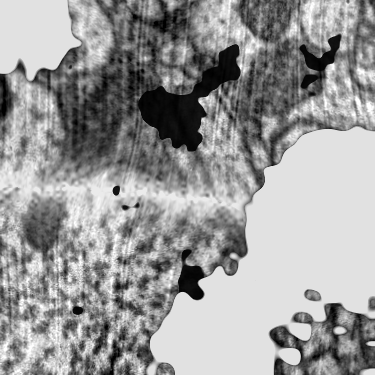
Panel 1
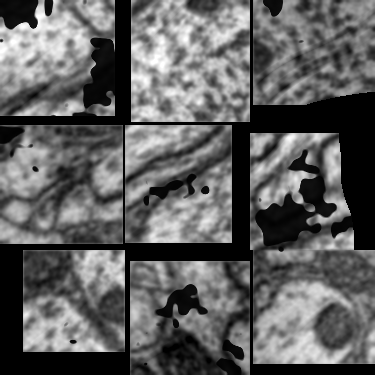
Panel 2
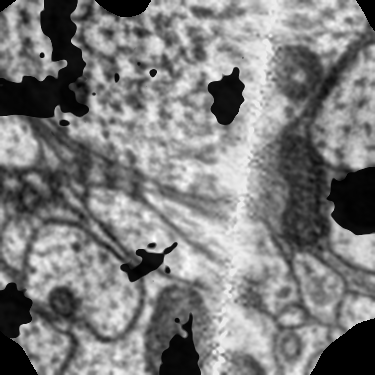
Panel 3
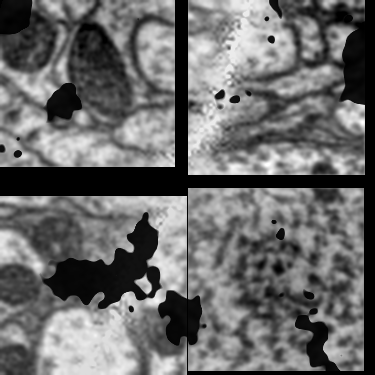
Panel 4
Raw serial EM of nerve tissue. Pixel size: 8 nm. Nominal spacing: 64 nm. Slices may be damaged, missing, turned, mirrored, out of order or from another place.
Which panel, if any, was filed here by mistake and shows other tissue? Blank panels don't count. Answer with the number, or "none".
none

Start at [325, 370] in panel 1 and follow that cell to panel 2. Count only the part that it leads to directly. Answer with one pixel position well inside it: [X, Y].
[336, 158]

